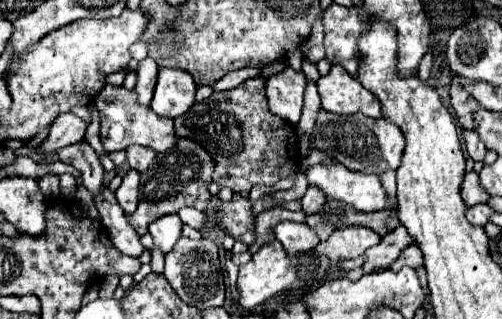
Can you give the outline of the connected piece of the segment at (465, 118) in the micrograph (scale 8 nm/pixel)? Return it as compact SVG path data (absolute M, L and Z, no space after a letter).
M453 78L453 82L451 82L451 102L453 102L453 110L457 114L459 124L463 128L473 130L473 112L481 106L477 102L473 102L473 98L461 88L457 78Z

